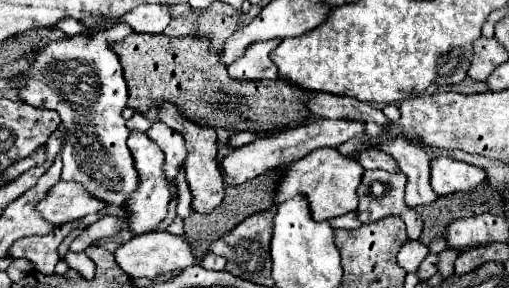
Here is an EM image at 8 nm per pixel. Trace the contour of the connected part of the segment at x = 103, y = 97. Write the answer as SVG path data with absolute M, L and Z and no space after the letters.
M116 22L110 30L90 38L72 36L62 42L52 42L38 52L34 66L24 72L26 86L18 88L20 98L26 104L56 110L62 124L68 124L62 148L62 180L80 184L90 196L110 206L124 206L140 184L134 158L124 140L128 128L122 110L128 102L128 88L120 60L116 52L110 50L114 42L132 32L132 26L126 22Z

